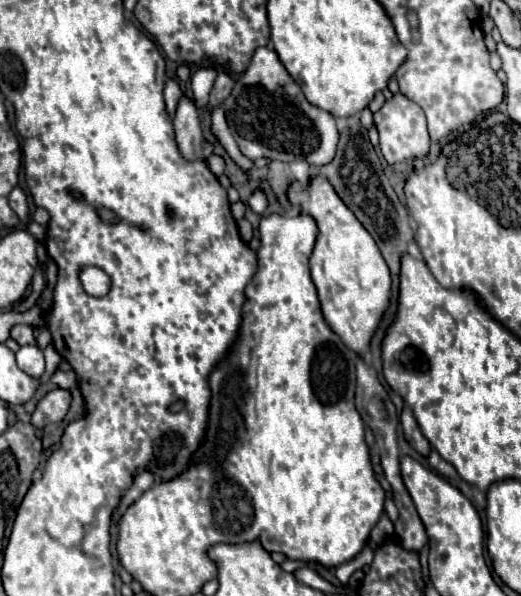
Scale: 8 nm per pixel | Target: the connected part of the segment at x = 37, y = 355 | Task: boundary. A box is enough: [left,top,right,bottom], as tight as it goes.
[16,346,44,378]

